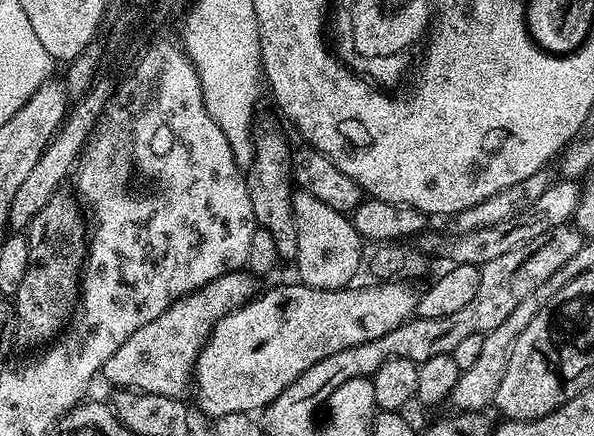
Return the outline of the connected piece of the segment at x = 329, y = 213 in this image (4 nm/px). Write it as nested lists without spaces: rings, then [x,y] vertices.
[[[299,188],[293,189],[292,207],[298,228],[298,252],[294,265],[300,269],[299,281],[319,290],[343,290],[360,270],[360,233],[352,227],[352,219],[342,212],[334,212],[330,204],[322,204],[318,196]]]

